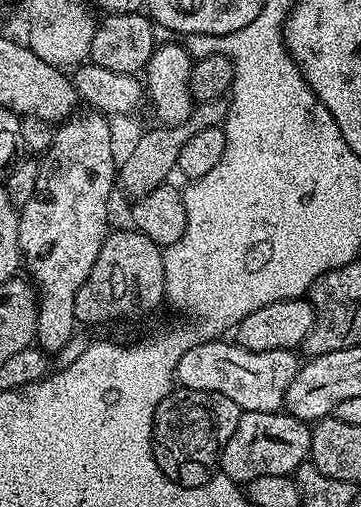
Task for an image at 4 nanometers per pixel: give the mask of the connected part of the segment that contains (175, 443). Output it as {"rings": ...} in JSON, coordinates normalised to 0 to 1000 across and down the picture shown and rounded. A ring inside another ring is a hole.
{"rings":[[[482,767],[446,795],[424,822],[424,897],[452,933],[499,959],[560,959],[587,943],[612,909],[612,893],[640,868],[673,811],[651,789],[607,781],[607,773],[551,773],[548,769]]]}

